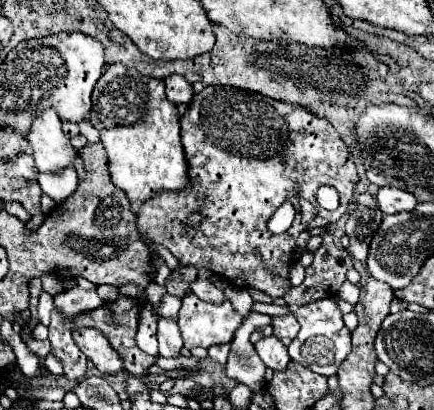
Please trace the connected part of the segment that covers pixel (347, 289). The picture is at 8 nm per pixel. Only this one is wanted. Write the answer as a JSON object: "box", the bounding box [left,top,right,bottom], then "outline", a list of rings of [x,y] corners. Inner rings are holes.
{"box":[338,281,360,305],"outline":[[[344,281],[344,285],[338,291],[338,297],[344,299],[344,301],[348,301],[348,303],[352,303],[352,305],[358,303],[358,295],[360,295],[360,289],[356,285],[352,285],[350,281]]]}

